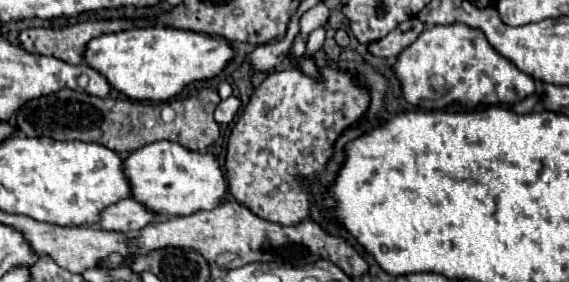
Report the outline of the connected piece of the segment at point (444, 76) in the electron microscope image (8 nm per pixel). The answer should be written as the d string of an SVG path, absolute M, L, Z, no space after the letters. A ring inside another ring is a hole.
M457 23L425 27L423 33L397 55L391 69L401 83L405 99L421 109L445 109L451 103L461 107L509 107L535 93L535 81L501 57L481 31ZM435 77L439 77L439 81L435 81Z

